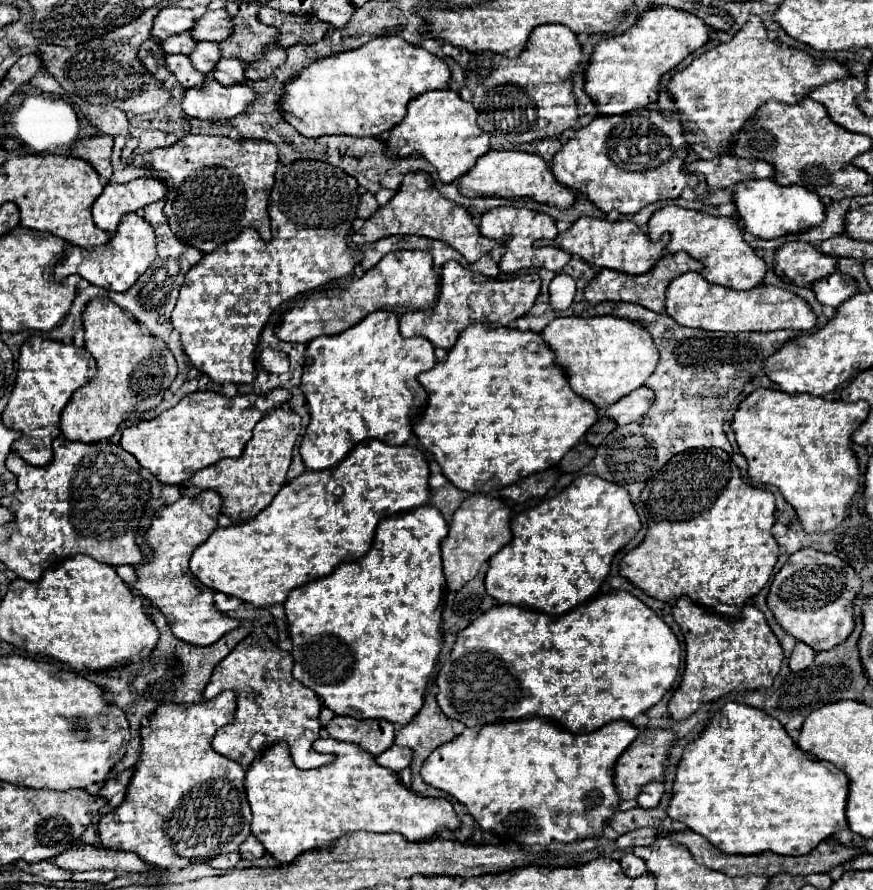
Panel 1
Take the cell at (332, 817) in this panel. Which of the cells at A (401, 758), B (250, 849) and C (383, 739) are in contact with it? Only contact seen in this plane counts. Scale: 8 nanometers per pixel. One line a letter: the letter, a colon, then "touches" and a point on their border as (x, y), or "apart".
A: touches (385, 767)
B: touches (259, 841)
C: touches (353, 743)

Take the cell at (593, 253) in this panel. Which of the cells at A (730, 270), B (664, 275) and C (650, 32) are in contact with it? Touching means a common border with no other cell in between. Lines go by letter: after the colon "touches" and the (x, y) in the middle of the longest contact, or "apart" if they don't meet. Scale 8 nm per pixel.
A: touches (659, 238)
B: touches (630, 273)
C: apart

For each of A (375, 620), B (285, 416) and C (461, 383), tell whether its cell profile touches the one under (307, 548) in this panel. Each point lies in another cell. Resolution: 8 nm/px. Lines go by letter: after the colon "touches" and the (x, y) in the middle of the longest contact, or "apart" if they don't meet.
A: touches (358, 557)
B: touches (264, 507)
C: touches (425, 452)

